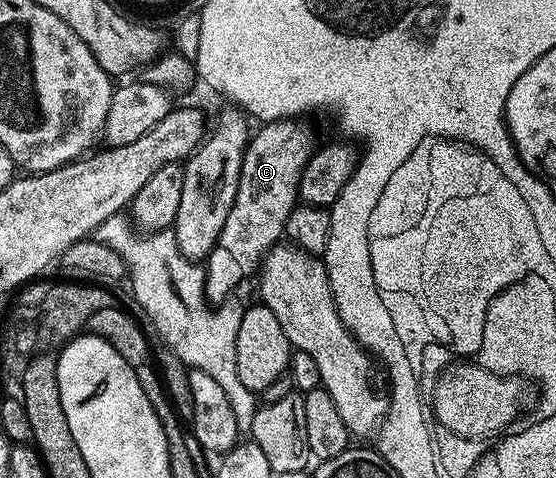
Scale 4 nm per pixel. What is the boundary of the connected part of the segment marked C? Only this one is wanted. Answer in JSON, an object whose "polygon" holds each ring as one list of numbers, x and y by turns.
{"polygon":[[281,118,278,122,259,125,251,133,232,212,228,212,228,220,224,220,212,252,204,260,206,296,211,303,227,301,233,295,230,293,261,267,263,258,285,235,286,221,298,202,300,172,316,149,314,134,304,123]]}

